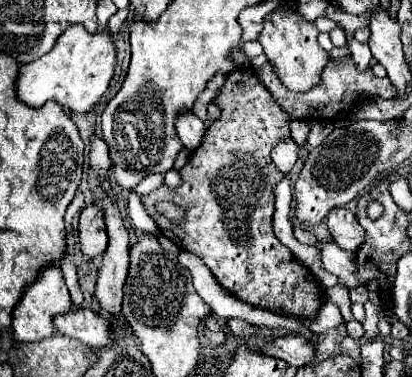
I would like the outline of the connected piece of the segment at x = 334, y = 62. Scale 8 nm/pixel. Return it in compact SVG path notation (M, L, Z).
M341 57L341 59L329 59L329 63L325 65L323 73L321 73L321 81L315 89L309 89L305 93L293 93L289 91L277 77L273 65L267 61L261 69L257 69L257 75L261 79L261 83L265 83L265 87L271 91L273 99L283 107L283 111L291 117L291 119L325 119L325 121L333 121L333 117L337 117L339 113L347 113L355 107L355 103L369 99L369 97L381 97L381 99L391 99L395 97L395 89L389 83L389 79L379 79L373 75L371 67L365 71L357 71L355 63L351 57Z

